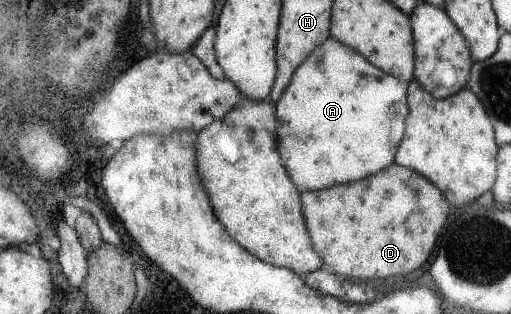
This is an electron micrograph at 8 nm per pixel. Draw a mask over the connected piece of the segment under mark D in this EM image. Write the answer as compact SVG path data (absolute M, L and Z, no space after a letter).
M390 165L384 173L366 177L364 181L304 193L304 217L308 217L308 235L312 237L312 245L316 245L316 253L324 257L324 263L336 275L368 281L406 275L418 269L436 247L436 239L450 215L448 202L442 190L426 177L406 167Z

